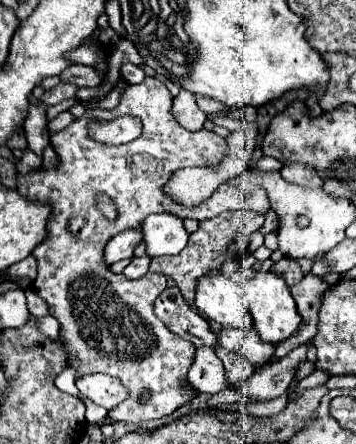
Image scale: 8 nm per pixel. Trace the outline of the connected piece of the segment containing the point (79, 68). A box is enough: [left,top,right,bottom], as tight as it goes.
[60,65,104,87]

